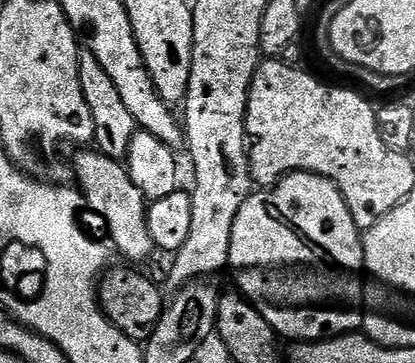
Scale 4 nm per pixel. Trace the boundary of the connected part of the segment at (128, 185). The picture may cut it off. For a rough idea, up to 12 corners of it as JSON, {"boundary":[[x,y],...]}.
{"boundary":[[74,161],[80,197],[128,259],[153,254],[146,201],[123,164]]}

